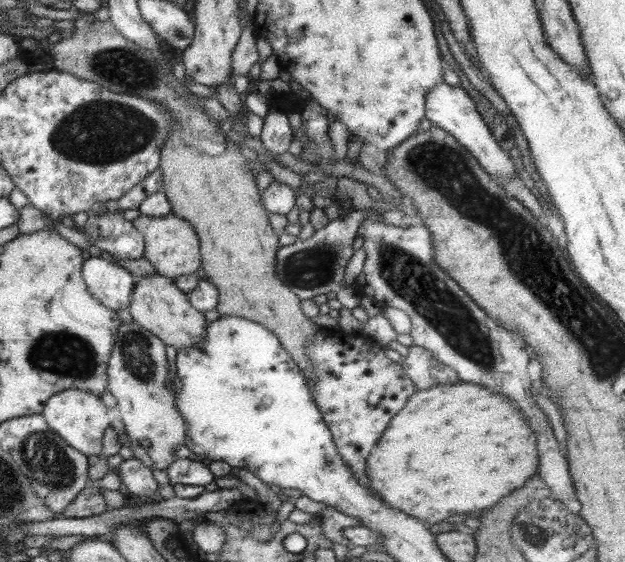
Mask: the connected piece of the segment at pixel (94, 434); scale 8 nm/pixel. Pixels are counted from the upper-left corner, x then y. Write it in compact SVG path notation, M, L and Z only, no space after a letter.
M67 389L51 395L41 414L47 426L59 434L67 444L83 454L100 456L105 430L110 426L107 409L101 397L96 394L83 389Z

